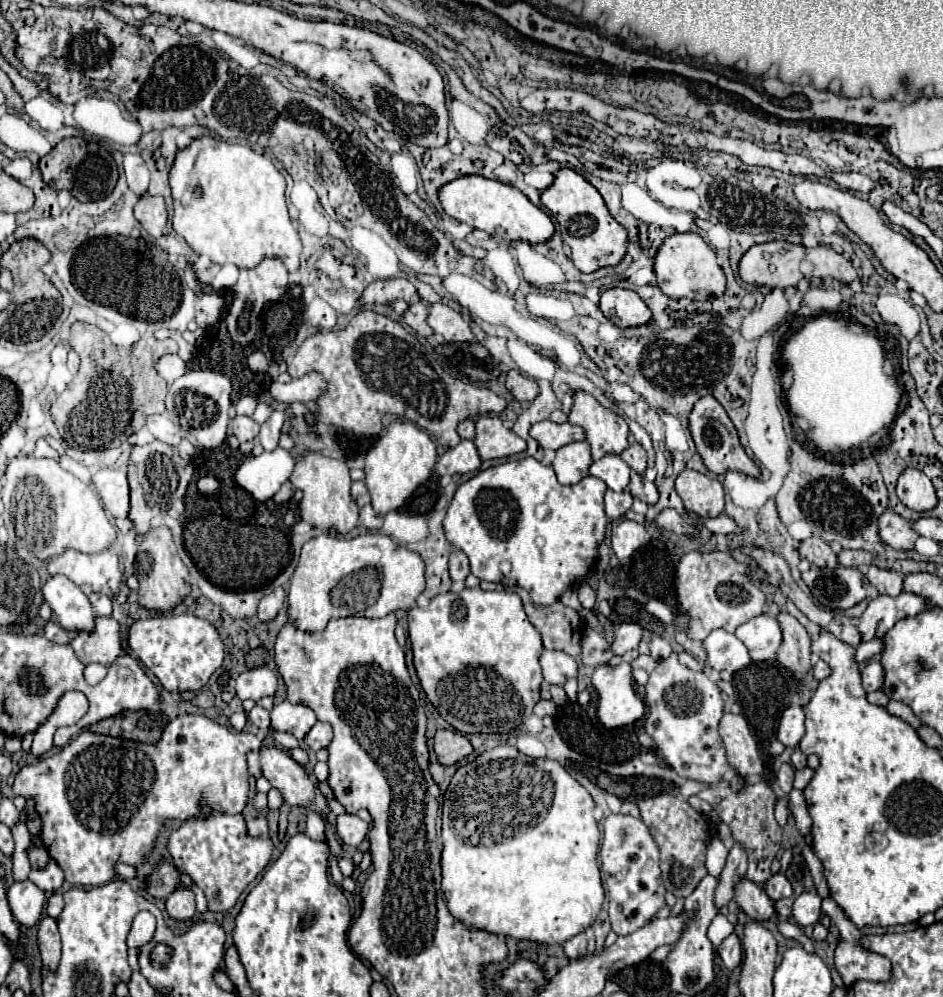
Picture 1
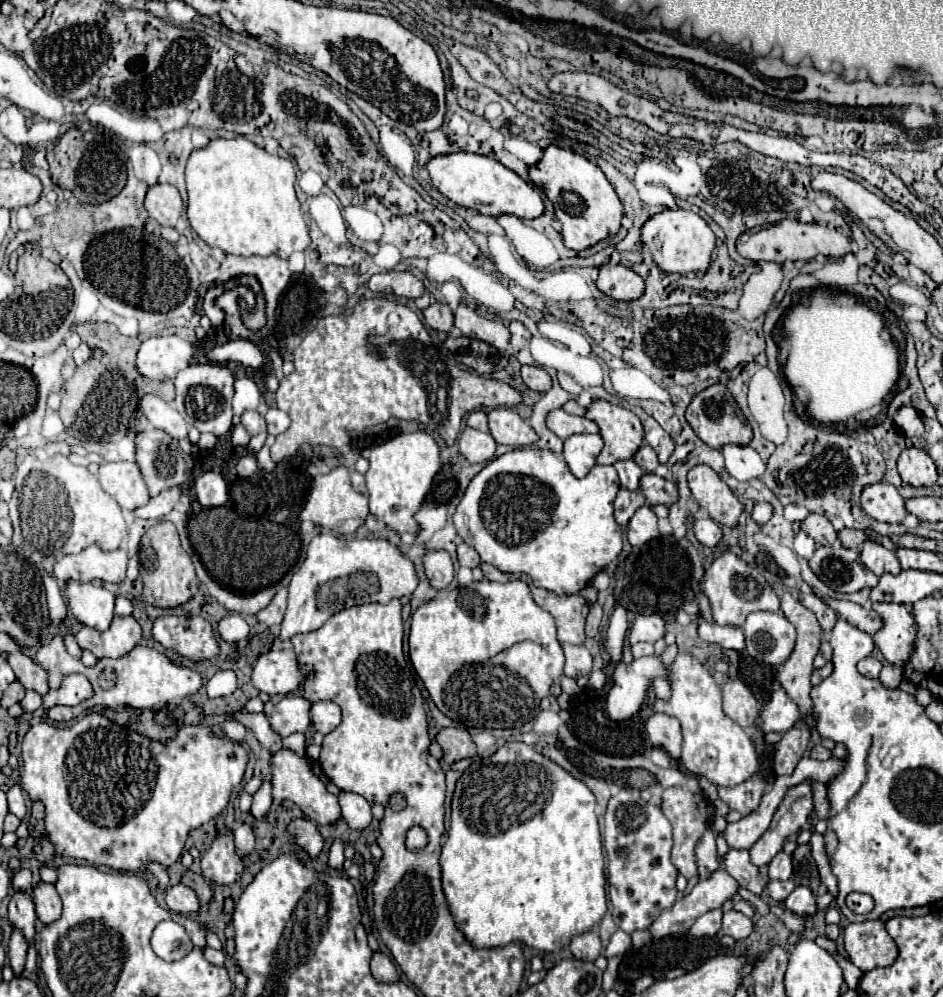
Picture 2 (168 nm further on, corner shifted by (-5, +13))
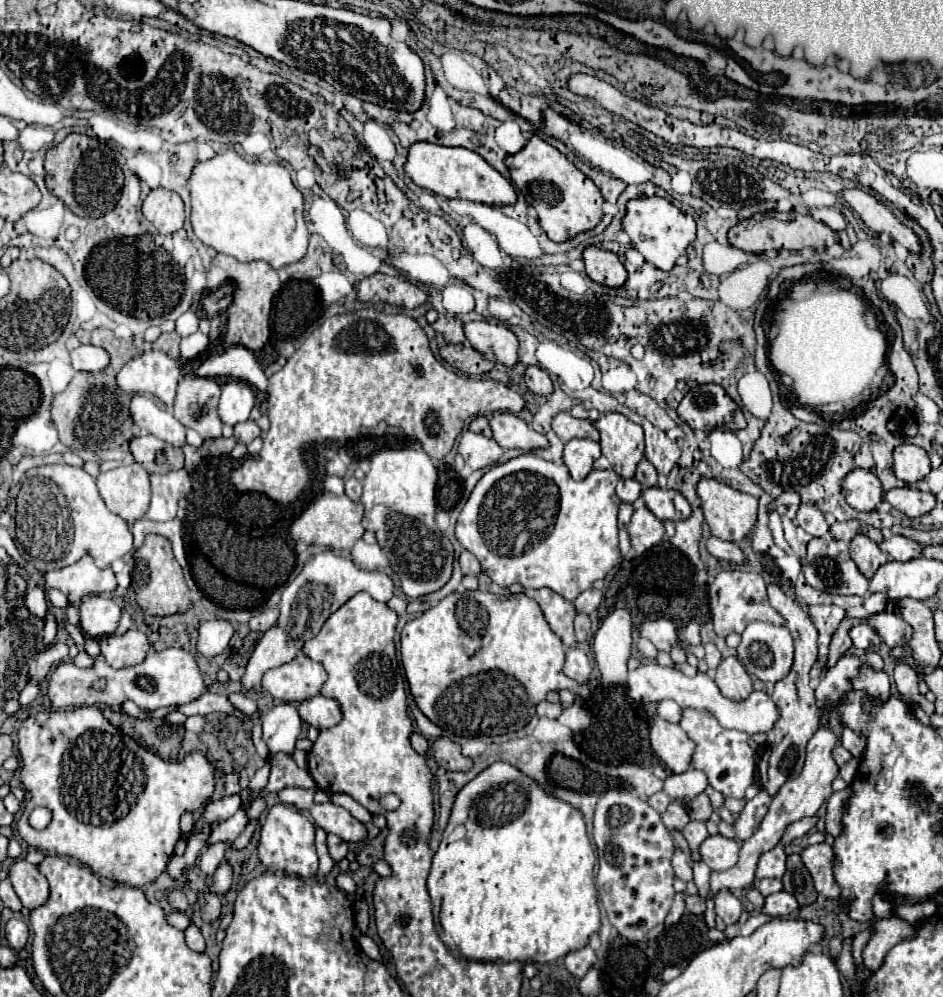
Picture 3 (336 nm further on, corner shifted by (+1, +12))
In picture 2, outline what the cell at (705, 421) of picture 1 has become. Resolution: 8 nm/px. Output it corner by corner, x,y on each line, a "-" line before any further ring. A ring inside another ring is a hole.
721,383
711,385
705,391
697,393
693,397
691,405
687,407
685,419
689,421
689,425
697,433
697,437
701,441
705,441
713,449
721,449
723,445
749,445
751,439
753,439
751,425
743,417
743,413
739,411
739,407
737,407
735,399
731,397
729,389
725,385
721,385

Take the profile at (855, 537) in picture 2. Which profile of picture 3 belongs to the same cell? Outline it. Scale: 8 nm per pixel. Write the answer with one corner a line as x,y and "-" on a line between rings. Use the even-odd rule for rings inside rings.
849,520
849,522
837,522
835,526
831,526
831,528
829,528
829,532
831,532
831,536
841,538
841,540
843,540
843,538
851,538
851,536
855,536
855,534
865,534
865,536
869,536
871,540
875,540
877,544
883,540
881,530
877,530
877,528
869,526
869,524
857,522
857,520

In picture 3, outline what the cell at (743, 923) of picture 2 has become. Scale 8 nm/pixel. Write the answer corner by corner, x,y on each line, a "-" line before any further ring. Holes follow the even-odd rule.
721,890
721,894
717,894
717,898
713,898
713,904
715,904
717,916
721,916
727,926
735,924
743,912
739,898
731,890

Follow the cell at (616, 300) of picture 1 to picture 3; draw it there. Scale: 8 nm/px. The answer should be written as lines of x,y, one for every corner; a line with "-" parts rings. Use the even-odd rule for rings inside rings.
587,246
583,250
583,262
585,262
587,276
603,286
619,288
627,280
627,270
623,268
619,256
609,250
603,250
597,246

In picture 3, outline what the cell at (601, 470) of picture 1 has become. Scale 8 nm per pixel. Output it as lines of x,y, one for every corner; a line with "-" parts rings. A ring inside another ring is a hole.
621,478
617,484
617,496
621,498
621,502
635,504
641,498
641,484
635,478
631,478
631,480

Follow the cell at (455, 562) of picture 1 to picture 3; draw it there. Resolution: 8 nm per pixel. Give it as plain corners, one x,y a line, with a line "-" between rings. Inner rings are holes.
463,550
463,554
459,556
459,564
461,564
463,574
473,574
473,576
479,576
481,574
479,560
471,552
467,552
467,550

